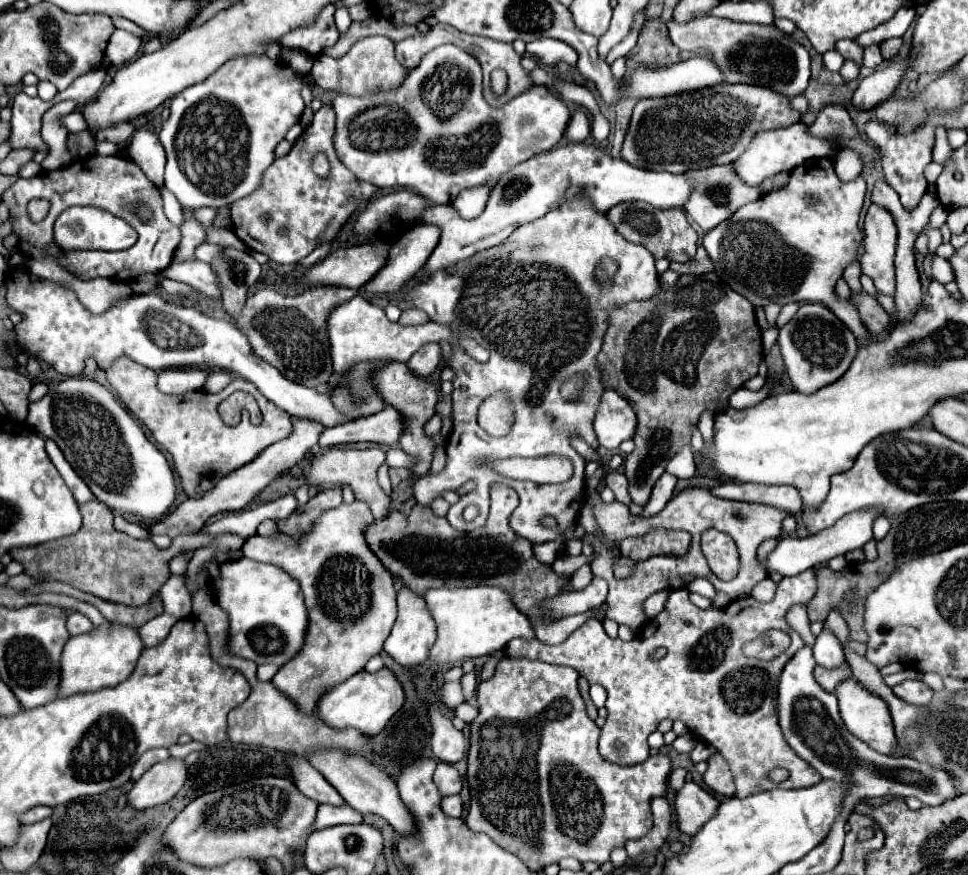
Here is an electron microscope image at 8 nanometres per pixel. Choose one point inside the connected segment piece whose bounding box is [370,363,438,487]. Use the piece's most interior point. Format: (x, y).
(415, 398)

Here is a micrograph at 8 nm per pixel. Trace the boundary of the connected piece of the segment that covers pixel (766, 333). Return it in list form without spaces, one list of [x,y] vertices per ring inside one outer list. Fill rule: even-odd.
[[[769,327],[762,332],[762,344],[765,356],[768,355],[772,346],[777,342],[778,333],[777,327]]]

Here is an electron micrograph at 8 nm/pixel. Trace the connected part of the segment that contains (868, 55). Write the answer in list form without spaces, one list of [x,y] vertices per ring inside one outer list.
[[[872,43],[872,45],[868,45],[866,49],[864,49],[864,67],[868,67],[868,69],[874,69],[878,63],[882,63],[882,55],[880,55],[880,49],[878,49],[878,45],[876,43]]]

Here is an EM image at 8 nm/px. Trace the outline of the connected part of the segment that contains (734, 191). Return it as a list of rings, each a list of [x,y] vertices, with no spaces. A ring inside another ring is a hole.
[[[716,165],[716,167],[708,167],[708,169],[698,169],[698,171],[688,171],[694,189],[690,193],[688,203],[684,205],[684,211],[690,213],[690,217],[704,229],[710,231],[712,227],[716,227],[718,223],[722,223],[724,219],[728,219],[738,207],[760,199],[762,191],[758,185],[748,185],[744,183],[736,171],[728,165]]]

